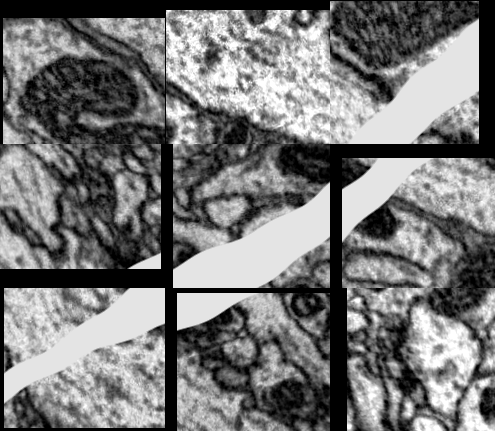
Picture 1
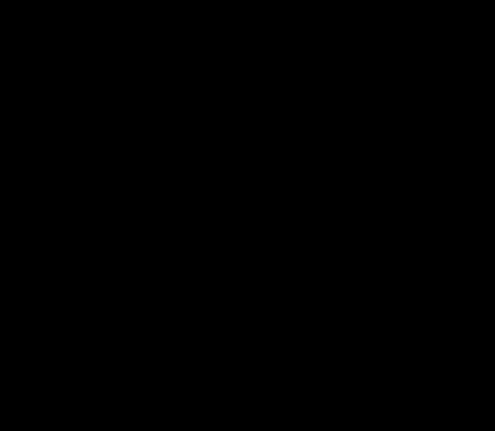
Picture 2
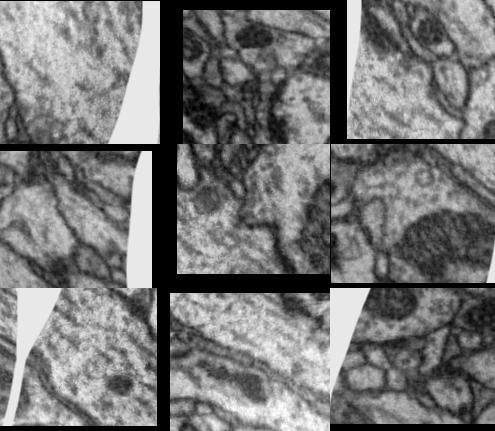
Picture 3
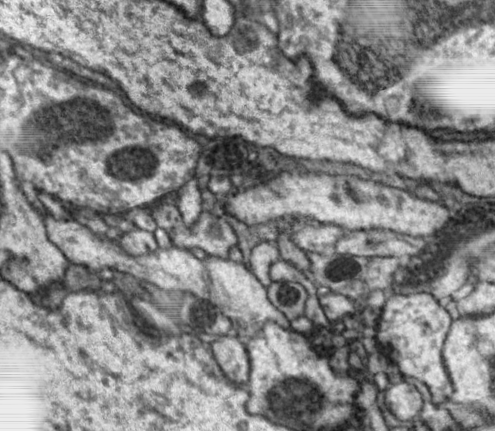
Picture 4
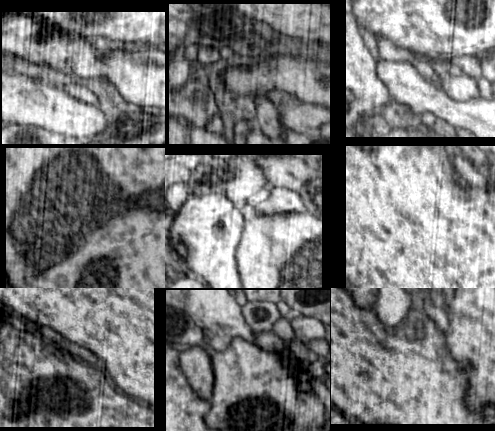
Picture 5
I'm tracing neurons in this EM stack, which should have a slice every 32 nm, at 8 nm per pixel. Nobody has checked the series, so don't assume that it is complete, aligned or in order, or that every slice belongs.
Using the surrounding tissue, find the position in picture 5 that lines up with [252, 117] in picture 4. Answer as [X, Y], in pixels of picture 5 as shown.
[412, 409]

